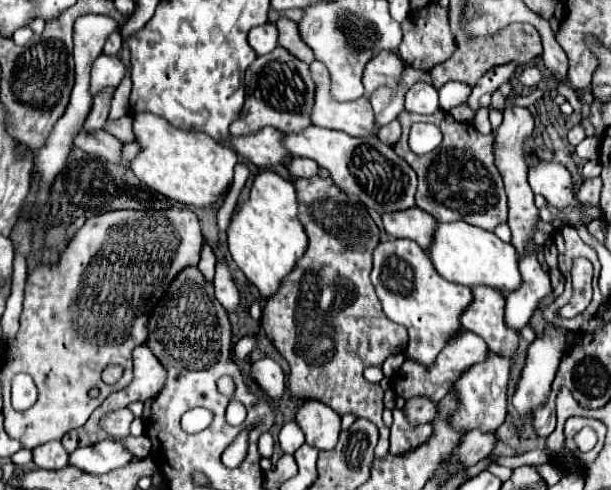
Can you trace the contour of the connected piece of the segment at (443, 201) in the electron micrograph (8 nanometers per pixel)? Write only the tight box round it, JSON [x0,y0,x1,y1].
[394,110,508,230]

